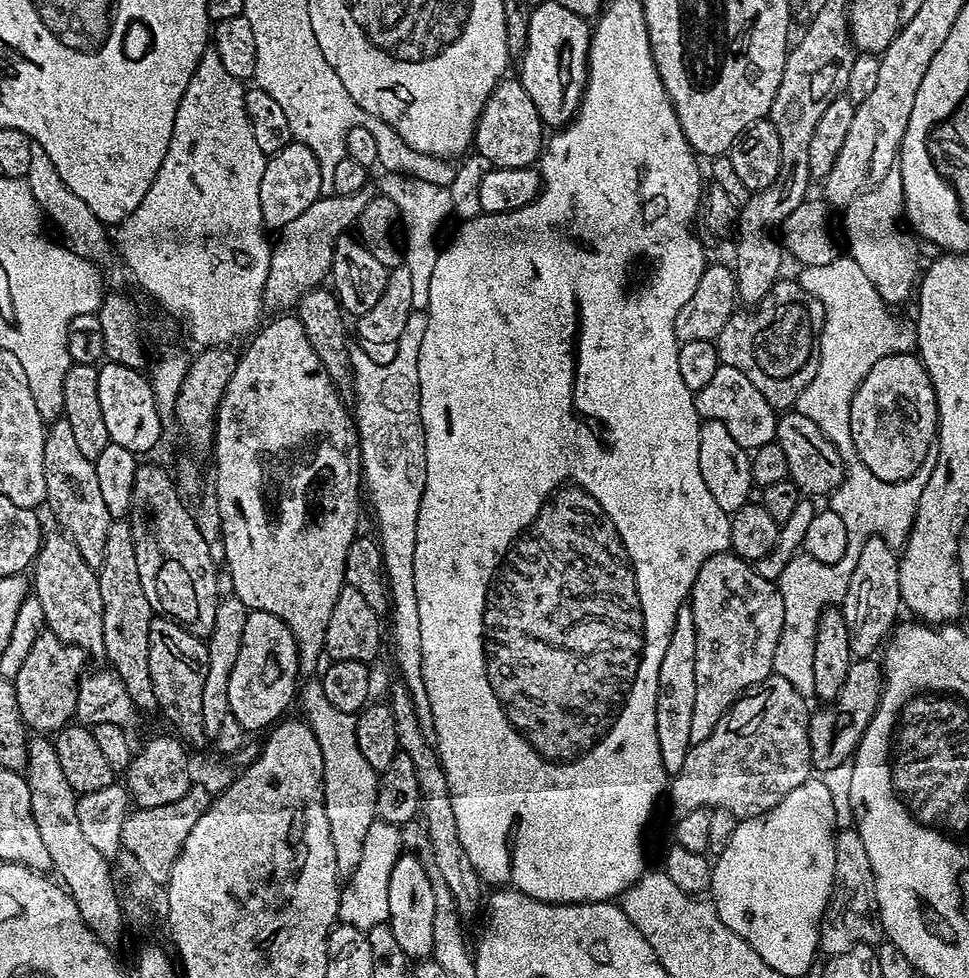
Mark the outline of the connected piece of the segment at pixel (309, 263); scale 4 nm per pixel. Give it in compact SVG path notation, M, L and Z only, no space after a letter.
M365 186L354 194L321 195L307 210L302 210L294 222L286 222L286 226L278 229L280 236L274 240L270 252L270 266L266 274L264 286L264 308L280 308L276 310L292 310L299 304L301 297L311 288L321 287L329 279L332 270L332 251L339 236L345 235L360 219L362 210L366 210L366 202L370 202L374 192Z

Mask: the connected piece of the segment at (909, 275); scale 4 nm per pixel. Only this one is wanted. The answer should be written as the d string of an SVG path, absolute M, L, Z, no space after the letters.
M899 170L888 172L886 178L882 178L882 182L875 188L869 188L854 197L842 212L844 236L848 239L847 255L851 256L854 262L858 262L866 278L870 278L874 290L878 290L880 297L889 306L902 303L911 292L913 295L918 284L916 263L920 260L921 245L896 225L896 219L899 216L901 219L905 212L906 193Z

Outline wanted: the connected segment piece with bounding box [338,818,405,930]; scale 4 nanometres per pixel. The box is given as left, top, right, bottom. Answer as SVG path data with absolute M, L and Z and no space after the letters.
M379 818L374 820L363 839L362 858L341 887L339 923L361 930L389 923L390 870L394 870L394 862L405 851L404 836L400 832L403 831L399 824L391 824Z

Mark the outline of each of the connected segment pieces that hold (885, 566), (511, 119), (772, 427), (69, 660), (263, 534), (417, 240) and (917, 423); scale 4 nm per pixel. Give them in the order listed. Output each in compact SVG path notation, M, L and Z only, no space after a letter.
M871 536L866 546L862 546L862 554L858 554L858 563L854 566L854 574L850 574L850 586L846 586L846 594L842 601L842 611L846 630L850 634L850 650L853 657L871 657L872 651L876 647L879 649L897 627L896 615L902 612L898 586L899 565L897 549L891 548L882 537Z
M519 79L499 81L476 124L474 148L480 151L481 158L489 160L492 168L531 168L539 161L545 143L546 125L540 121L538 110L534 110L534 101L530 94L526 94Z
M721 364L718 370L714 370L710 382L706 382L706 386L702 386L695 397L696 412L701 421L722 422L722 426L726 426L730 438L734 438L738 446L751 450L775 441L777 409L772 408L766 398L762 398L758 386L754 386L754 382L750 382L750 378L742 374L742 370L734 370L734 366Z
M49 630L38 634L26 663L14 677L18 710L33 733L55 734L75 717L80 677L86 672L84 658L86 652L79 645L60 641Z
M295 314L277 316L280 317L270 321L268 325L265 323L251 337L251 340L253 339L252 345L245 350L244 356L242 352L242 355L237 359L236 369L226 386L220 409L216 411L216 439L214 441L216 485L214 485L214 491L218 498L220 533L224 539L224 564L230 577L234 580L236 597L251 611L274 614L278 618L282 618L282 622L286 622L286 626L290 626L296 639L296 648L300 652L300 671L307 674L307 672L315 670L320 656L322 660L325 655L326 626L330 626L330 614L334 610L334 602L338 602L338 594L346 587L344 582L346 550L350 550L350 542L358 535L356 527L360 524L360 500L362 504L360 441L356 435L353 413L350 411L349 405L347 408L340 401L341 393L333 384L330 374L326 374L318 354L314 354L314 346L310 346L310 338L306 338L306 330L302 330L299 316Z
M383 173L381 179L376 185L379 195L390 198L398 207L401 227L402 227L402 263L406 266L410 273L410 279L413 287L413 301L411 303L413 311L427 311L430 300L430 277L434 274L435 263L437 262L437 254L439 249L436 242L436 234L443 226L444 222L451 216L454 208L454 200L447 187L425 182L408 175L400 175L400 173Z
M912 352L890 354L879 362L874 362L870 374L866 374L862 386L858 386L850 402L850 434L862 462L878 478L898 484L902 480L909 480L920 469L926 454L933 451L938 436L938 421L936 395L919 355Z

